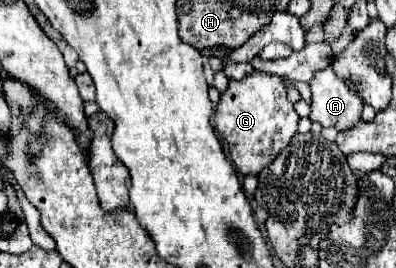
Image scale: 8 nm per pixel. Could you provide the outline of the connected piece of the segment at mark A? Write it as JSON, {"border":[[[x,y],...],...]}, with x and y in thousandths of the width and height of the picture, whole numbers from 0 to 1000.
{"border":[[[826,250],[795,280],[785,302],[790,377],[785,377],[785,451],[811,459],[816,474],[846,474],[871,489],[896,474],[912,444],[917,384],[912,369],[856,295],[841,250]]]}

